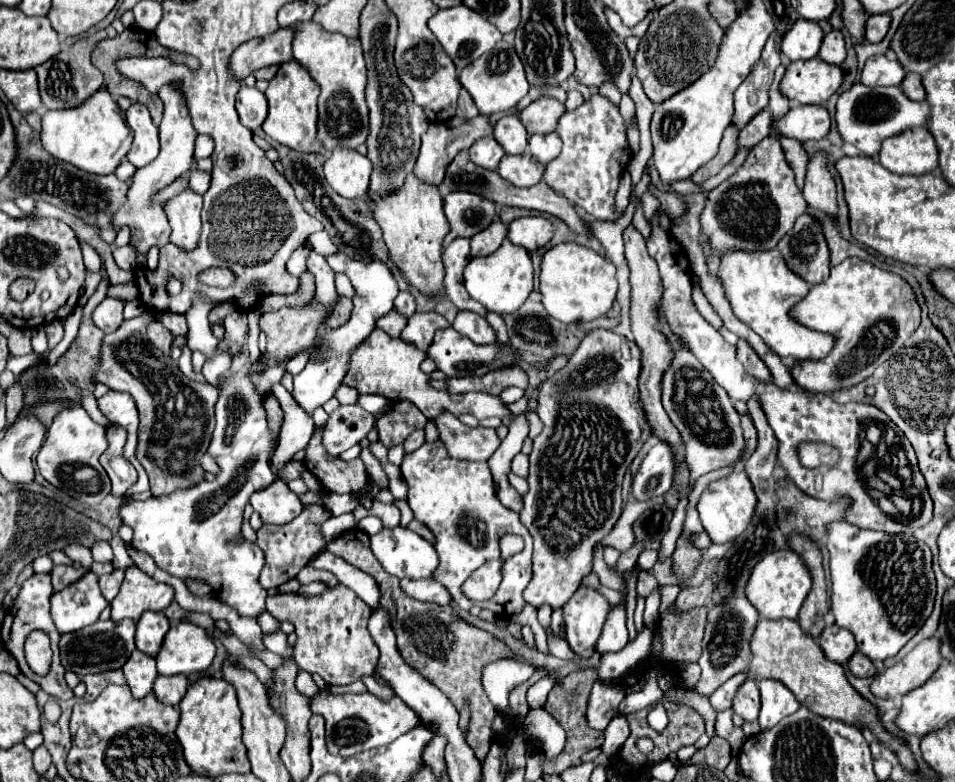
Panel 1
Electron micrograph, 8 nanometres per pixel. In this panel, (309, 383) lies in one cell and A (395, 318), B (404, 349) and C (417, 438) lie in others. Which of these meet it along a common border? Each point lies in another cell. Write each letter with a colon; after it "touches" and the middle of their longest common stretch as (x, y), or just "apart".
A: touches (382, 316)
B: touches (353, 353)
C: apart

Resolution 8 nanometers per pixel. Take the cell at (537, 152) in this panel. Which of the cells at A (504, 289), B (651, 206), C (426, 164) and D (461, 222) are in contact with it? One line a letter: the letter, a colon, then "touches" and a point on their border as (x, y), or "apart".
A: apart
B: apart
C: apart
D: apart

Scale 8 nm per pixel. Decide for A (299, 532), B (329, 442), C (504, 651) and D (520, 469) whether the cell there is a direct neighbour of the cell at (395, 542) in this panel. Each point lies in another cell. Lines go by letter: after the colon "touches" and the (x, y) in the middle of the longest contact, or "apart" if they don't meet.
A: apart
B: apart
C: touches (380, 562)
D: apart

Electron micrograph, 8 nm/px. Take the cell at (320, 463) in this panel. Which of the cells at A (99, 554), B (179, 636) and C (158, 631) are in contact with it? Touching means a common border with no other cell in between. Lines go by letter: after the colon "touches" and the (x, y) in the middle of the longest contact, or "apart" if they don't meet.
A: apart
B: apart
C: apart

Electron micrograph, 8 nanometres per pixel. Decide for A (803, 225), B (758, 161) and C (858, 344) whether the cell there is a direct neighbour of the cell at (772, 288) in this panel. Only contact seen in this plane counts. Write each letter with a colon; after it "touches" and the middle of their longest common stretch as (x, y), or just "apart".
A: touches (791, 268)
B: touches (746, 251)
C: touches (812, 328)

